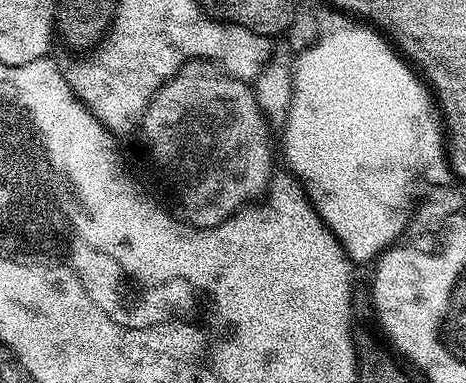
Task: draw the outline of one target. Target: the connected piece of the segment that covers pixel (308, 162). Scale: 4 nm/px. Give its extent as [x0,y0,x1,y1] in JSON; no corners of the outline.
[282,27,450,266]

